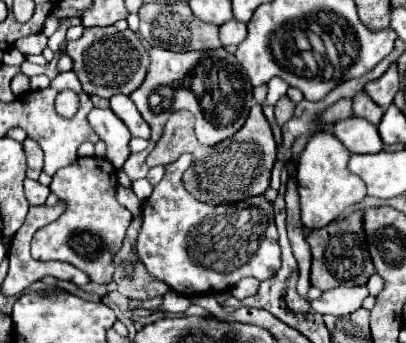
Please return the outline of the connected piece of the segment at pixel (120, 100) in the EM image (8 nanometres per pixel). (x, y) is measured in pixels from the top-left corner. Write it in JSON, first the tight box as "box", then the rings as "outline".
{"box":[110,94,150,138],"outline":[[[114,94],[110,98],[110,110],[128,126],[132,136],[150,138],[150,126],[142,120],[140,112],[134,108],[134,102],[126,94]]]}

